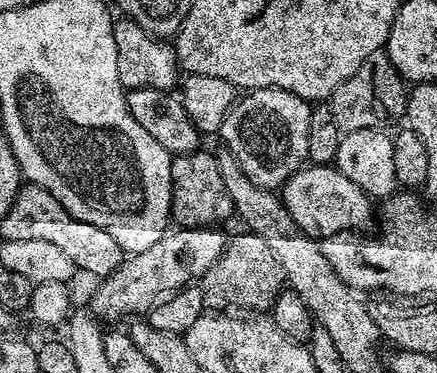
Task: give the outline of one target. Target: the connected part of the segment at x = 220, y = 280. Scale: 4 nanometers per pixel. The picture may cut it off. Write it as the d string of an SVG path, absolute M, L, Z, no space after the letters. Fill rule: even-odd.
M252 232L244 233L228 241L224 254L213 267L211 277L208 279L209 286L204 287L206 307L234 306L237 309L234 311L237 312L249 312L245 310L269 312L277 303L281 291L286 289L285 273L279 260L275 260L275 252L267 248L267 240Z

